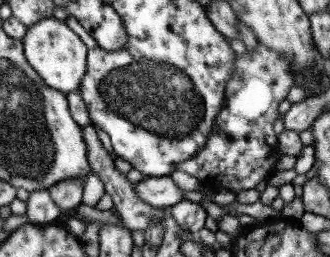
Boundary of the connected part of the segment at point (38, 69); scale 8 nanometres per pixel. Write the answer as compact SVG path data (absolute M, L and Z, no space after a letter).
M53 17L40 19L26 28L22 36L23 54L28 65L41 77L41 80L60 93L70 93L79 89L85 72L86 46L83 41L63 21Z

